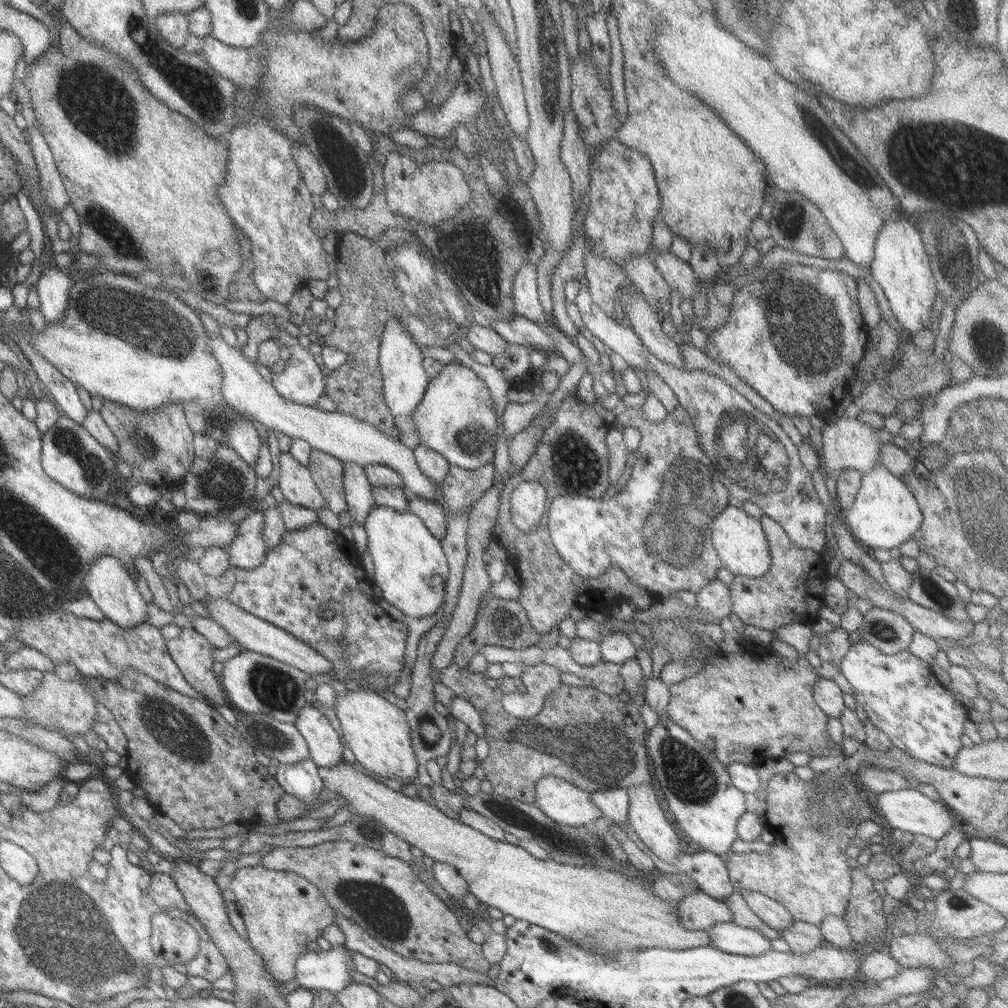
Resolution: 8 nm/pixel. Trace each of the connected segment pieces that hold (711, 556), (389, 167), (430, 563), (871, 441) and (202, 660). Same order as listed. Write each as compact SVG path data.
M679 406L657 424L644 420L641 407L622 407L616 412L615 423L638 430L641 437L633 454L635 461L628 481L611 497L555 497L549 503L542 531L560 560L589 584L593 585L607 567L617 567L633 585L641 587L655 601L674 604L672 594L679 590L697 593L703 585L715 579L717 569L722 568L711 542L711 523L729 504L730 494L719 480L715 480L713 470L709 468L710 460L697 442L691 420Z
M389 152L383 161L383 194L388 209L403 218L423 224L437 224L451 218L471 200L471 189L462 172L451 163L436 163L413 154Z
M375 506L362 524L371 556L373 575L371 583L381 590L381 598L389 602L407 619L431 616L444 603L444 586L448 565L440 540L409 511L396 511Z
M837 413L833 423L825 424L821 429L821 448L818 451L820 469L825 477L836 477L843 469L864 473L877 465L877 453L883 442L877 438L873 429L858 422L854 417Z
M190 626L180 630L177 637L164 639L171 660L193 690L216 706L223 705L224 692L218 676L211 669L213 645Z

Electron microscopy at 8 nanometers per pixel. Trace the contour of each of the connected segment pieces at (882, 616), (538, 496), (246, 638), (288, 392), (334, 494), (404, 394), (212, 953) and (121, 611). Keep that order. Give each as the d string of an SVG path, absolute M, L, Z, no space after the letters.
M877 607L865 612L860 628L860 640L865 640L883 654L895 654L906 649L914 631L903 617Z
M521 481L512 489L509 512L517 530L530 535L541 531L538 523L545 512L545 495L544 487L535 481Z
M204 597L202 604L205 610L207 610L207 614L209 614L208 618L213 620L213 622L217 622L245 650L256 652L257 654L287 664L287 666L292 666L307 676L323 673L329 674L329 670L333 671L333 664L327 658L323 658L321 654L317 654L311 646L307 646L305 642L297 640L295 636L291 636L285 630L281 630L252 614L247 614L237 605L225 599L207 599L207 597Z
M276 325L277 338L281 345L289 351L289 359L284 362L284 368L279 373L271 374L269 383L276 390L283 400L302 406L314 407L316 400L323 395L325 388L325 376L319 370L319 366L313 360L313 355L309 354L306 348L299 346L296 338L291 338L282 327Z
M311 449L309 465L306 467L325 502L325 507L335 515L345 511L346 502L342 486L343 466L340 460Z
M390 318L382 326L378 347L378 362L382 378L382 395L385 407L393 416L397 431L397 440L410 450L419 445L417 432L412 428L411 414L420 402L430 381L422 367L420 349L411 341L404 326Z
M193 924L193 929L197 931L199 937L199 948L197 954L177 967L177 970L185 976L199 976L203 980L212 983L215 979L223 976L227 972L225 958L214 944L209 942L209 935L203 930L200 924Z
M113 556L95 558L83 577L83 588L89 600L93 601L104 618L115 625L127 629L131 625L145 623L147 603L135 586L135 577L125 571L125 567L117 558Z

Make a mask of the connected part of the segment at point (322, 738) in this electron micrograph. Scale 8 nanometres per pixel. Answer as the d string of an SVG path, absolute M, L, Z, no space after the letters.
M310 704L300 708L292 722L305 740L309 759L317 767L329 768L342 761L343 744L329 720Z

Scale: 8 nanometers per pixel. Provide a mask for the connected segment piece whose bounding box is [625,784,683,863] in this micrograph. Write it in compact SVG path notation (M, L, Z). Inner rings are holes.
M636 785L626 789L628 808L626 823L631 826L635 836L665 863L677 861L681 855L681 841L675 830L666 820L657 802L657 793L650 785Z

